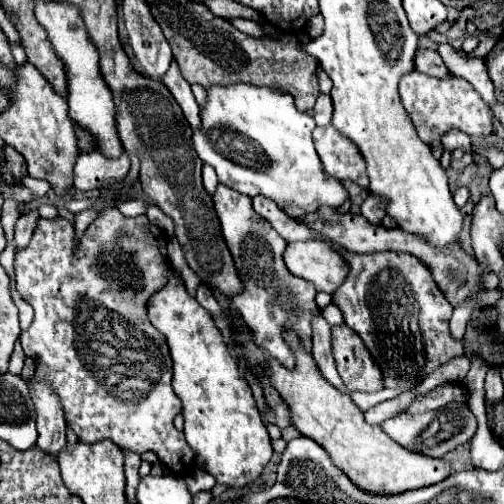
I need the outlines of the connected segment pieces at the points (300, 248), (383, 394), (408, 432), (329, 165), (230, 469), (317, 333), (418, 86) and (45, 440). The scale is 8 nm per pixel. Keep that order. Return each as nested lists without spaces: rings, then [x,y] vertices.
[[[321,240],[289,242],[283,260],[293,276],[311,282],[319,292],[333,294],[347,276],[347,264],[343,258]]]
[[[383,388],[383,390],[379,390],[379,392],[374,393],[365,393],[365,392],[352,392],[351,397],[353,401],[363,412],[366,412],[369,408],[379,404],[379,402],[383,402],[385,400],[389,400],[389,398],[395,398],[395,396],[399,396],[397,392],[393,392],[393,390],[389,390],[389,388]]]
[[[451,402],[451,404],[437,408],[437,410],[431,410],[431,412],[421,412],[421,414],[403,412],[395,418],[385,420],[381,426],[397,444],[401,444],[413,452],[421,452],[421,454],[427,454],[433,458],[441,458],[449,450],[455,450],[457,446],[461,446],[473,438],[473,434],[477,430],[477,418],[469,410],[467,404]]]
[[[331,124],[325,128],[315,128],[313,140],[329,176],[337,180],[353,180],[359,186],[367,188],[369,180],[365,174],[365,162],[355,144],[351,144],[351,140],[335,132]]]
[[[171,278],[167,288],[149,300],[149,320],[167,336],[173,358],[173,390],[183,402],[185,438],[195,458],[203,462],[205,472],[209,472],[217,484],[225,484],[227,488],[253,484],[271,460],[271,438],[255,406],[253,392],[227,352],[213,318],[195,298],[189,298],[179,280]]]
[[[313,314],[311,318],[311,328],[313,328],[313,358],[319,366],[319,370],[323,372],[323,376],[335,386],[345,390],[343,380],[337,374],[335,368],[335,360],[331,354],[331,326],[327,324],[327,320],[323,318],[323,314]]]
[[[413,70],[401,78],[399,94],[403,108],[407,110],[417,130],[417,136],[427,146],[441,140],[451,130],[461,130],[469,138],[477,138],[477,140],[489,138],[493,134],[493,124],[495,124],[493,108],[475,92],[475,88],[467,80],[455,74],[449,74],[447,78],[433,78]]]
[[[33,384],[31,398],[37,408],[37,430],[39,430],[39,440],[37,446],[45,450],[51,458],[59,458],[59,452],[65,448],[65,416],[63,408],[59,404],[59,398],[47,384]]]

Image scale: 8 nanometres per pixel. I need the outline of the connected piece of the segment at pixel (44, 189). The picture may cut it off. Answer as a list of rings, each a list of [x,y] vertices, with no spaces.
[[[29,174],[23,177],[21,184],[29,188],[36,199],[42,198],[51,188],[49,182],[46,180],[37,180],[32,178]]]

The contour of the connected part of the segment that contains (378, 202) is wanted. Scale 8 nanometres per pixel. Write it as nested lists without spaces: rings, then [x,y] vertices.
[[[369,196],[363,206],[361,206],[363,216],[371,222],[371,224],[381,224],[383,216],[385,216],[385,202],[379,196]]]

